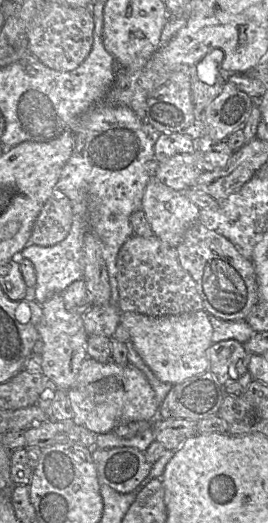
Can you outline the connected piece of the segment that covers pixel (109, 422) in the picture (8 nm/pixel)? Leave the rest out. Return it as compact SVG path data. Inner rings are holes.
M87 357L80 366L76 380L66 392L73 411L72 421L96 434L114 431L126 423L153 421L158 417L159 404L154 390L142 371L130 363L100 363Z

